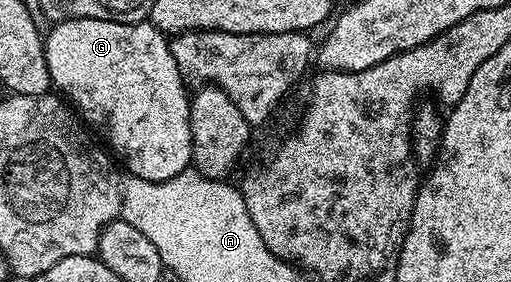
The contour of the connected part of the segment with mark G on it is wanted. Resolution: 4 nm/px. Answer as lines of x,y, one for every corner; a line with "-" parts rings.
66,19
49,29
50,32
45,32
44,42
51,84
59,87
57,90
80,115
82,110
81,118
91,128
94,126
104,138
110,139
109,150
122,158
121,166
126,166
130,175
144,181
168,181
191,166
194,157
190,128
191,96
188,91
186,95
188,83
172,57
167,36
149,21
117,23
107,19

